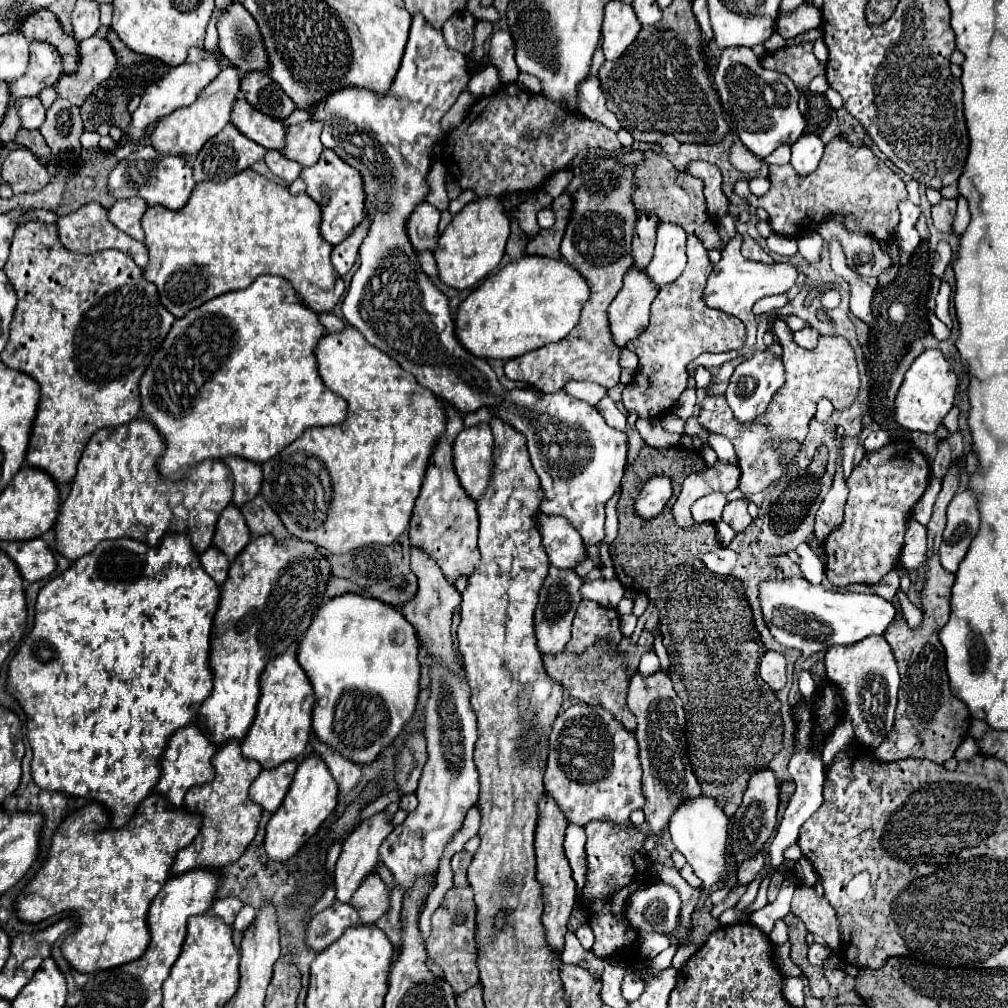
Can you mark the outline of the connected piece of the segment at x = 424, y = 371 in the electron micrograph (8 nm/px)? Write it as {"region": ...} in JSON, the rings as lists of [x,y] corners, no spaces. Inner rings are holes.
{"region":[[[414,15],[402,65],[386,97],[378,97],[368,89],[346,87],[332,93],[326,101],[312,109],[312,119],[316,117],[324,121],[324,131],[320,137],[324,147],[336,151],[342,161],[352,165],[362,175],[366,193],[368,235],[360,245],[360,267],[354,273],[350,289],[342,301],[342,313],[346,321],[356,327],[368,343],[390,355],[402,369],[410,371],[422,387],[428,387],[432,393],[454,405],[458,411],[470,413],[478,411],[484,405],[490,405],[494,407],[496,415],[500,415],[506,423],[524,433],[528,439],[532,465],[542,481],[542,489],[546,495],[540,511],[546,515],[558,515],[568,519],[568,523],[582,535],[584,543],[594,545],[604,541],[604,505],[616,493],[624,475],[626,435],[608,427],[596,407],[580,399],[568,397],[564,391],[558,391],[556,395],[544,393],[542,399],[538,399],[530,389],[506,391],[498,383],[496,373],[488,367],[488,361],[472,355],[458,341],[450,311],[450,299],[422,271],[418,253],[414,251],[406,235],[406,219],[410,219],[410,211],[414,211],[418,203],[426,201],[430,193],[430,185],[426,181],[430,173],[430,159],[436,143],[444,135],[440,119],[454,105],[462,89],[466,89],[468,81],[470,71],[466,57],[446,47],[442,31],[432,29],[422,15]]]}

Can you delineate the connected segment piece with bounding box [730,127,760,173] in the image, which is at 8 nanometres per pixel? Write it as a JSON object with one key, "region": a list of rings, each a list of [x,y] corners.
{"region":[[[732,127],[732,133],[734,133],[734,147],[732,147],[732,153],[730,153],[730,163],[742,171],[742,173],[754,173],[760,169],[760,161],[758,157],[754,157],[744,145],[742,141],[736,137],[736,129]]]}

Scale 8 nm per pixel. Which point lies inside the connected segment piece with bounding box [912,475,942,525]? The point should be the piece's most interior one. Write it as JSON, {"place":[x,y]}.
{"place":[922,512]}

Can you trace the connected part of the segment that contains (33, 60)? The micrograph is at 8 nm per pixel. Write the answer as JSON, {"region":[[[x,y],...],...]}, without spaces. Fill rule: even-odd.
{"region":[[[32,41],[30,43],[30,65],[26,73],[10,83],[10,93],[12,97],[34,97],[40,95],[44,87],[56,85],[56,81],[62,75],[62,55],[54,51],[54,47]]]}

